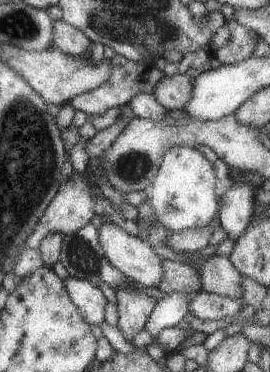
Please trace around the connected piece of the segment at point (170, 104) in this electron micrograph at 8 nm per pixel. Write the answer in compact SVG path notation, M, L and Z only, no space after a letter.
M176 74L171 77L164 75L152 95L167 111L183 110L190 102L192 91L194 91L194 83L187 75Z

